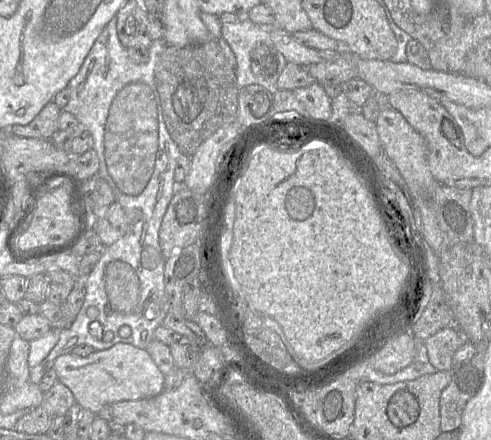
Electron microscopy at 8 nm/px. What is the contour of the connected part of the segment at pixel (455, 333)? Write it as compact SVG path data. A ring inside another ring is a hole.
M445 327L427 338L424 345L428 359L435 369L449 371L454 353L466 341L468 340L457 327Z

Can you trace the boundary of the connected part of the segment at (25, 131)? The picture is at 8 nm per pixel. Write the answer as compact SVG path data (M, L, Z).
M52 100L48 102L40 113L27 125L13 125L9 133L20 137L51 139L59 130L58 122L62 109Z

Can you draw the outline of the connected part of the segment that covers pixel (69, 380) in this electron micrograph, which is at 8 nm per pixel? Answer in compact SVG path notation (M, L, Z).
M116 343L86 357L72 353L60 355L55 359L53 369L58 381L72 392L76 403L94 414L104 405L151 398L159 395L164 389L164 375L149 353L129 343Z

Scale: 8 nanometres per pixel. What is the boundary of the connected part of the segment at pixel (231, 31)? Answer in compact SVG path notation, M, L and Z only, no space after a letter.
M200 13L200 18L212 36L212 40L222 38L229 44L236 59L236 81L239 89L256 84L256 77L251 69L251 52L256 45L272 43L270 31L279 28L275 25L259 25L248 18L241 18L234 23L222 23L219 16Z

